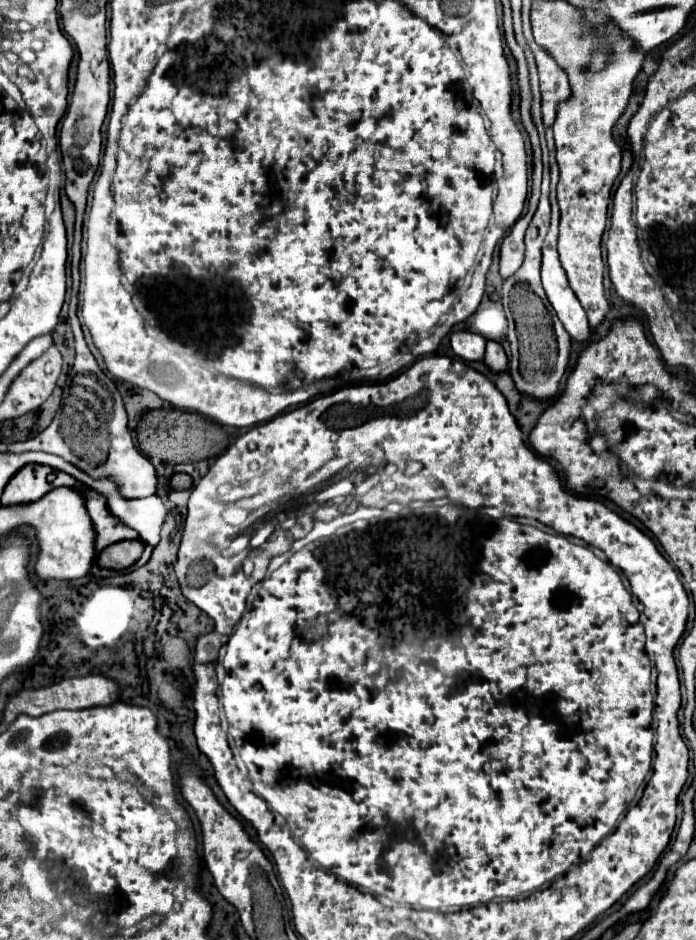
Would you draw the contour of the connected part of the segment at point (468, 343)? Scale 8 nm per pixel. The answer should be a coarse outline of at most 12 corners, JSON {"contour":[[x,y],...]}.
{"contour":[[451,333],[451,349],[465,361],[481,361],[485,337]]}

